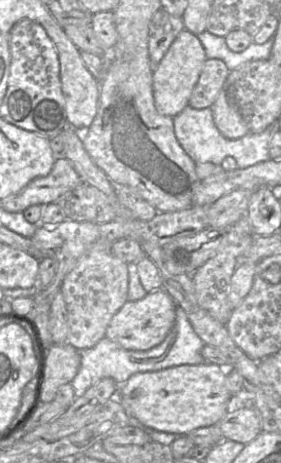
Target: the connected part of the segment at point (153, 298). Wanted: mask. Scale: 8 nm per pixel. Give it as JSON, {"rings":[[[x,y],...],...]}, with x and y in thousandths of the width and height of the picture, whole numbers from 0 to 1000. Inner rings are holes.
{"rings":[[[580,624],[527,633],[512,644],[452,650],[399,685],[374,730],[477,758],[530,756],[573,743],[616,708],[626,685],[626,654]]]}

